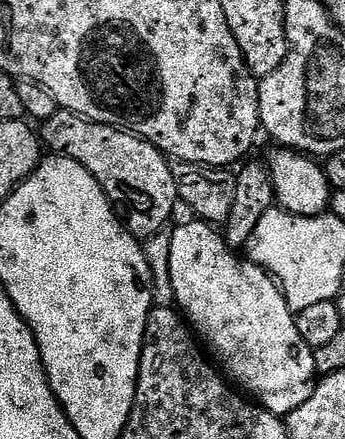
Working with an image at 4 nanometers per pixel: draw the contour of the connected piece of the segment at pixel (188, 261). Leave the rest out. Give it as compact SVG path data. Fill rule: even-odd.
M194 222L181 224L171 235L171 256L167 259L167 271L171 274L171 291L176 299L174 302L193 328L194 334L206 344L209 351L211 346L210 354L217 363L219 358L218 366L225 372L226 378L242 388L259 406L285 417L309 401L317 382L316 352L301 337L295 324L295 315L278 282L256 263L246 258L238 259L235 256L238 254L228 247L226 238L220 232L218 235L215 232L218 230L210 222Z

